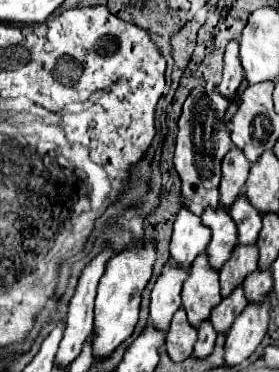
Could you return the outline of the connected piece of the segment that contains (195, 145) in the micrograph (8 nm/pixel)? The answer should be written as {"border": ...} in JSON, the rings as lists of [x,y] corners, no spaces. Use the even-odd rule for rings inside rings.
{"border":[[[194,88],[184,102],[184,110],[178,118],[178,138],[174,152],[174,168],[182,178],[182,196],[184,206],[194,214],[202,214],[208,206],[216,208],[218,204],[218,184],[220,184],[220,164],[224,154],[232,148],[232,138],[228,136],[230,128],[224,124],[224,112],[232,100],[224,100],[218,92],[204,88]]]}

